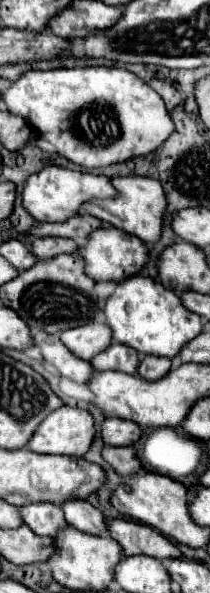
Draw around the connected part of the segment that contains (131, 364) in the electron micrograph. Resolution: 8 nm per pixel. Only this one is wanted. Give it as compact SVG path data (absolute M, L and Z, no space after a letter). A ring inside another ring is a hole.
M112 342L106 350L96 354L90 364L94 370L118 370L126 374L136 374L138 352L134 352L130 346Z

